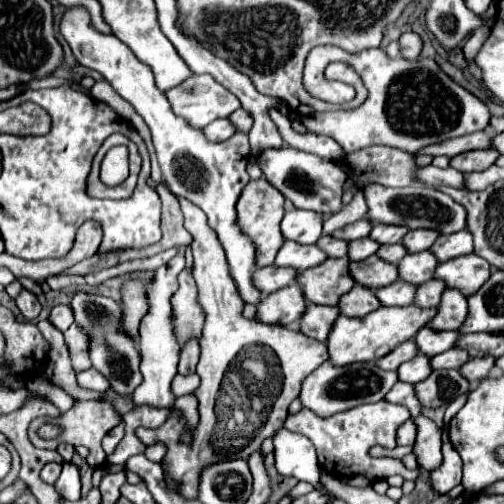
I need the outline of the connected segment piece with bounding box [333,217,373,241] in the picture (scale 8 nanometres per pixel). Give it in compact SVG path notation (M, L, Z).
M365 217L365 219L359 219L359 221L355 221L355 223L351 223L351 225L343 227L343 229L339 229L339 231L335 231L335 233L333 233L333 237L353 241L353 239L369 237L371 229L373 229L373 223L371 223L371 221Z

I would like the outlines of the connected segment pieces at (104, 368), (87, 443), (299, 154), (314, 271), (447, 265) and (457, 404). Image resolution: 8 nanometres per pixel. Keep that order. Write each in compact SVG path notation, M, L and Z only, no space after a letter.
M75 293L75 297L71 299L71 307L75 311L75 321L81 327L87 327L87 331L91 331L91 361L93 367L97 371L101 371L103 375L107 375L107 379L111 379L111 387L125 395L125 393L133 393L135 387L141 385L141 371L139 371L139 363L141 363L141 355L137 351L137 345L133 339L127 339L127 335L119 335L119 331L115 331L115 327L119 327L119 315L121 315L121 305L115 303L109 297L101 297L101 295L89 295L89 293Z
M75 401L69 411L61 413L61 415L57 417L57 425L63 427L63 433L61 433L57 439L47 441L47 439L37 437L37 429L43 425L43 421L41 421L39 417L35 419L35 423L29 425L29 439L31 439L31 443L33 443L35 447L41 447L41 449L57 449L59 443L71 443L71 445L75 445L75 447L77 447L77 445L83 445L83 447L89 449L87 463L95 469L95 467L99 467L99 465L105 463L105 451L101 449L101 439L103 439L113 427L117 427L121 421L123 421L123 417L121 417L121 415L117 413L117 409L115 409L111 403L107 403L107 401Z
M293 147L263 149L255 159L263 171L263 177L277 187L295 207L313 209L323 215L335 215L341 209L341 173L343 169L337 163L321 159L313 153L305 153Z
M349 257L327 259L319 267L301 271L297 281L303 287L307 301L319 305L337 305L339 299L355 287L355 279L349 273Z
M469 253L461 255L457 259L449 259L445 263L439 263L435 277L443 279L447 287L457 287L465 295L473 295L483 287L483 283L491 277L493 267L479 255Z
M469 391L465 393L465 395L460 395L459 397L455 397L451 403L449 403L445 415L444 415L444 425L448 426L451 419L459 412L459 410L465 404Z

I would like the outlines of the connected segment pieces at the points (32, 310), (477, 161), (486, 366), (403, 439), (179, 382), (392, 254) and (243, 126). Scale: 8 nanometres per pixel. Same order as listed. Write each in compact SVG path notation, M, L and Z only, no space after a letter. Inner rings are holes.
M23 289L15 301L25 319L35 319L41 313L41 303L37 301L37 295L29 289Z
M485 149L485 151L467 151L463 155L455 155L451 159L451 167L463 171L463 173L473 173L473 171L485 171L489 169L499 157L497 149Z
M491 355L475 357L475 359L469 359L463 365L461 371L463 371L463 377L467 377L471 383L477 383L477 381L481 381L481 379L485 379L489 375L493 365L495 365L495 359Z
M409 419L397 431L397 445L413 445L413 443L415 443L415 423L413 419Z
M194 373L191 375L179 375L177 374L172 381L172 392L176 397L183 396L185 394L193 393L200 385L199 376Z
M399 243L399 245L383 245L383 247L377 251L377 255L379 255L381 259L387 259L387 261L391 261L391 263L399 263L407 253L409 253L409 251L403 247L403 243Z
M239 107L235 113L231 113L229 119L231 119L231 123L235 123L235 127L239 127L239 131L249 131L253 127L253 117L243 107Z

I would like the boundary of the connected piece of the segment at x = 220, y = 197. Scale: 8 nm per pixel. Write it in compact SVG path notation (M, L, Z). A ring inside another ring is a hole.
M81 5L65 7L61 21L59 21L59 33L69 43L75 59L89 69L99 71L111 83L111 87L125 101L129 101L133 109L145 119L153 135L153 145L157 151L157 159L159 159L165 183L175 195L181 195L193 201L197 207L205 211L209 225L217 231L219 241L227 253L231 277L243 301L251 305L259 305L263 299L263 293L253 283L253 275L259 269L257 267L257 247L251 241L251 237L247 237L237 225L237 209L235 209L243 187L249 183L247 161L251 157L251 147L249 147L247 133L237 133L227 141L213 143L205 137L203 129L191 127L185 119L177 117L165 93L161 93L155 87L155 75L151 67L147 67L145 63L139 63L139 59L131 55L131 49L123 41L115 39L115 35L99 33L93 27L89 11L85 7Z

